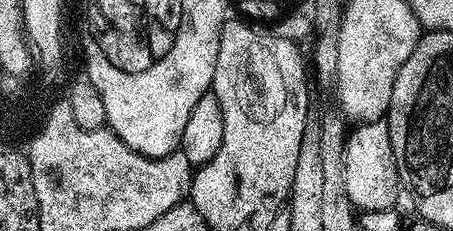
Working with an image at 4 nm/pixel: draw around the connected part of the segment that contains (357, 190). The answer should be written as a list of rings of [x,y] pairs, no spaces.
[[[378,119],[375,121],[367,121],[358,124],[358,129],[355,128],[345,138],[345,163],[346,163],[346,175],[347,175],[347,195],[350,196],[350,203],[358,210],[365,211],[383,211],[384,209],[394,208],[398,203],[397,196],[403,193],[403,186],[401,183],[401,176],[397,174],[397,164],[395,163],[395,155],[393,154],[393,148],[391,147],[391,135],[389,134],[389,126],[384,120]]]

